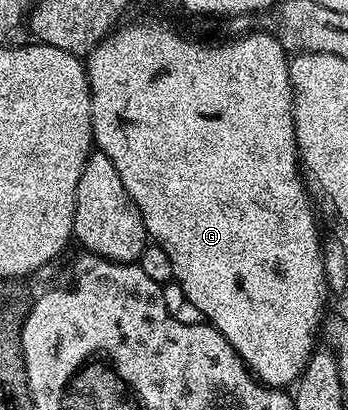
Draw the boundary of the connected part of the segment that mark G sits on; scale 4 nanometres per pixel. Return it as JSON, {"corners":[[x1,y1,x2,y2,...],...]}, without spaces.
{"corners":[[143,20,140,24,127,24,115,29,110,36,106,36,94,50,89,53,85,60,87,70,87,81,91,87,91,134,93,144,98,151,104,152,113,166,117,166,117,174,121,174,121,182,125,182,125,190,129,194,129,198,133,198,133,202,139,208,139,213,143,219,143,225,147,231,148,237,154,243,161,246,161,250,165,250,165,254,169,254,169,262,173,262,173,274,175,275,174,283,179,284,179,288,183,291,182,299,186,303,197,306,197,310,201,310,204,321,210,324,212,328,216,328,225,339,231,343,233,350,241,357,243,363,251,371,252,376,263,384,267,384,270,388,286,389,288,386,294,385,299,376,303,373,307,361,311,359,315,344,315,331,319,328,319,319,323,316,323,307,327,304,327,294,329,295,329,287,327,284,325,262,323,261,323,253,325,249,324,242,319,241,319,228,315,225,315,208,311,205,311,196,307,193,307,188,303,185,305,181,304,173,301,171,301,161,299,158,299,147,295,141,295,122,293,120,293,106,291,101,291,79,289,78,289,53,279,45,277,38,264,30,256,30,248,36,243,36,240,40,231,40,228,44,198,44,195,40,190,40,187,36,182,36,179,32,174,32,167,24,158,24,155,20]]}

